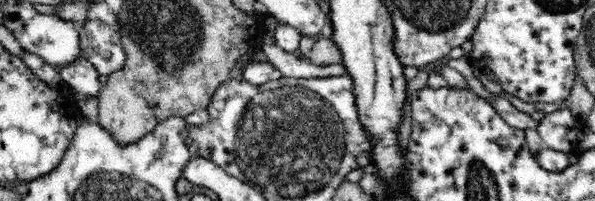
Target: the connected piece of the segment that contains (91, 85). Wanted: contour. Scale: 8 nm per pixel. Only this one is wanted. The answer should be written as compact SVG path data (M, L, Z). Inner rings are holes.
M79 58L73 63L59 67L59 76L74 91L89 97L97 97L100 91L99 72L87 59Z

